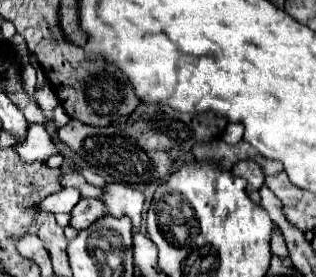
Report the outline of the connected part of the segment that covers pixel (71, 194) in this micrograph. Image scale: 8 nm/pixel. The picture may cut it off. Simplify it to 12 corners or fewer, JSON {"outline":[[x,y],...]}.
{"outline":[[78,188],[52,194],[40,210],[72,212],[80,200]]}

